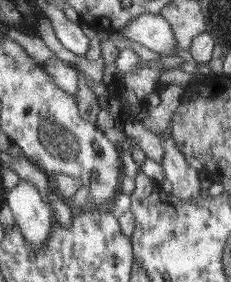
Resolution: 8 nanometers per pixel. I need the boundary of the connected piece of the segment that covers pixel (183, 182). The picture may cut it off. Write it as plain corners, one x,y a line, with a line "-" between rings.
161,134
158,136
165,149
162,166
165,177
173,187
172,193
187,202
199,201
201,199
199,171
187,163
186,157
179,152
179,147
172,138
165,138

